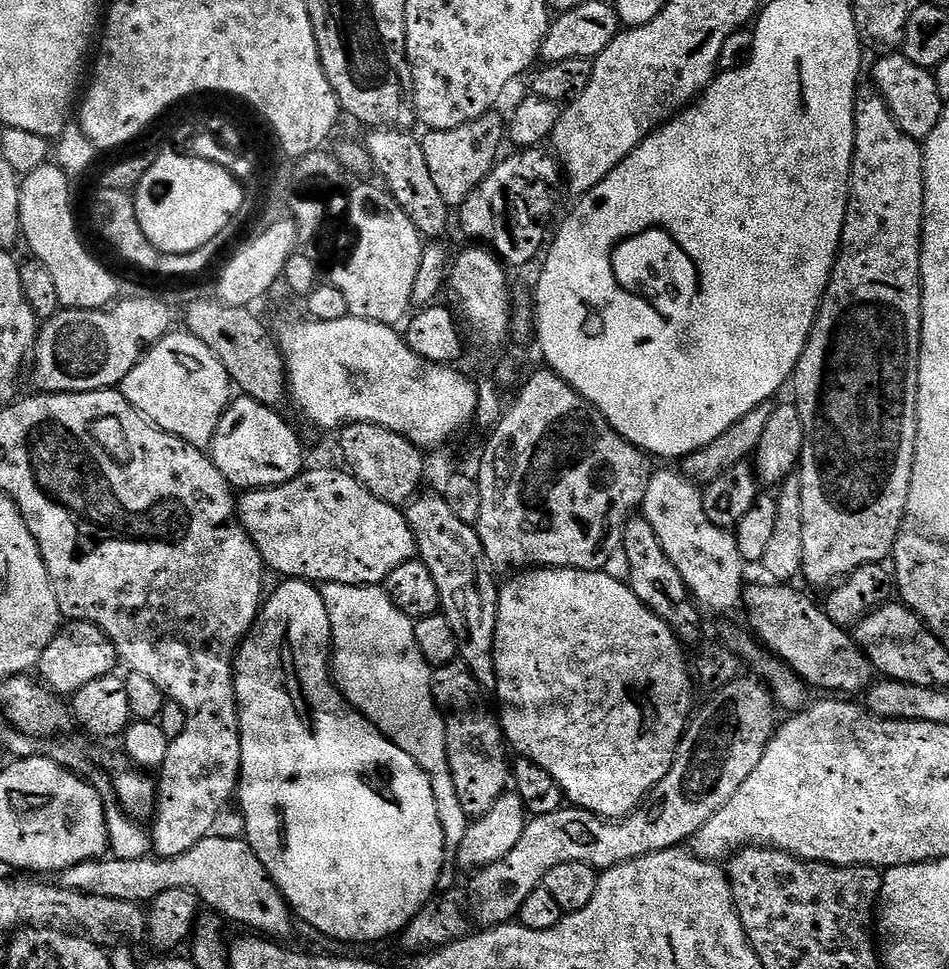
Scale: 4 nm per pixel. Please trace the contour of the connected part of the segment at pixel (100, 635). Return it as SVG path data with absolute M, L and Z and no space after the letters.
M69 621L57 632L49 646L43 651L36 672L45 687L57 695L73 696L82 686L98 678L111 675L118 664L116 648L112 640L92 623Z

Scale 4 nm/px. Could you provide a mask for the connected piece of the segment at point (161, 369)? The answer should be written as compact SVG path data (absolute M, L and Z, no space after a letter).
M187 330L176 331L169 331L145 352L118 390L155 428L190 442L190 446L208 450L216 436L218 422L233 399L234 385L226 366L218 362L206 342Z

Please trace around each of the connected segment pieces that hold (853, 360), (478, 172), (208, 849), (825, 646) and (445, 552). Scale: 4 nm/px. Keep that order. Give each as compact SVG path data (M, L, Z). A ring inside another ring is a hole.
M878 94L872 96L857 95L856 98L856 153L852 155L852 183L850 185L850 195L848 197L848 212L844 215L844 229L840 239L840 251L836 253L836 265L832 271L832 277L828 283L828 288L824 292L824 299L820 302L820 309L816 315L816 321L812 327L812 333L808 336L808 341L804 347L802 358L796 363L794 373L794 385L796 384L796 397L794 403L804 427L804 449L800 455L798 465L798 479L802 490L802 576L808 579L814 587L820 588L823 584L827 586L835 585L845 579L854 570L858 570L867 564L878 564L887 561L892 554L892 548L896 545L896 537L902 531L900 523L906 520L908 511L908 491L910 490L910 478L912 477L912 467L914 466L914 450L916 449L916 395L918 394L918 362L920 361L920 242L924 239L924 149L917 141L910 139L904 131L894 122L886 102Z
M496 110L487 112L476 117L474 122L466 122L454 130L428 130L423 133L426 167L434 178L434 186L438 186L438 194L442 194L442 202L446 202L449 209L459 209L501 159L500 147L506 144L506 120L498 113Z
M207 836L194 850L178 858L145 858L143 860L117 860L100 858L87 860L78 866L67 866L59 873L59 887L71 892L81 892L87 896L125 900L127 904L147 905L164 891L187 888L199 897L199 903L207 906L217 916L236 924L253 928L253 933L268 938L288 936L292 932L294 913L288 901L276 888L266 866L254 854L247 839L235 840L232 836Z
M784 582L767 583L749 583L742 595L742 608L748 611L748 620L756 630L755 639L771 655L783 660L785 665L804 681L805 685L811 686L813 689L815 689L814 687L825 688L828 691L825 693L828 694L848 694L844 692L860 691L863 693L873 683L874 669L864 651L857 646L855 639L845 629L830 622L830 618L817 601L815 604L806 593L792 588L796 586L789 586Z
M420 494L407 505L406 515L410 530L416 539L418 558L434 574L434 586L438 586L442 615L454 626L454 638L458 638L458 656L474 674L485 690L495 689L496 663L492 647L496 641L496 601L498 583L492 575L480 533L473 525L462 522L446 506L443 495Z

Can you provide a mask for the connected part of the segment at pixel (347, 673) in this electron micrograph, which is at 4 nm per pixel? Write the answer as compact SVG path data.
M325 583L320 588L332 627L332 679L353 708L373 724L398 750L406 750L430 778L442 822L444 846L456 853L466 838L470 818L454 790L446 754L444 716L432 697L432 665L422 658L414 638L414 622L389 598L383 587Z

